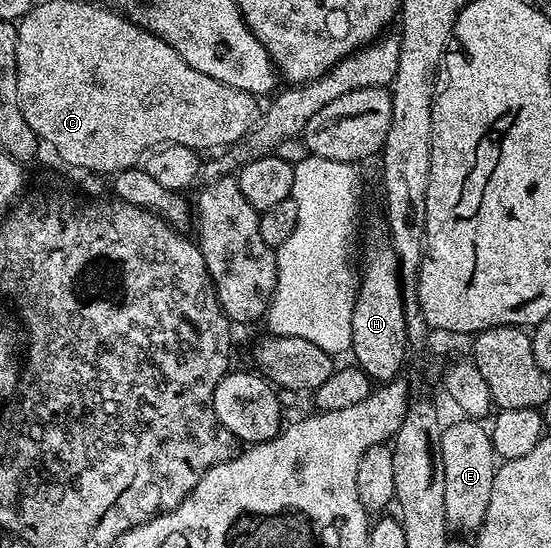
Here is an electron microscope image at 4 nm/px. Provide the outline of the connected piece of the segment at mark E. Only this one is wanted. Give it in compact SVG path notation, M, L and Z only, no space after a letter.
M460 419L444 428L441 435L441 459L445 471L445 515L452 530L478 531L489 507L497 468L490 432L478 420Z

